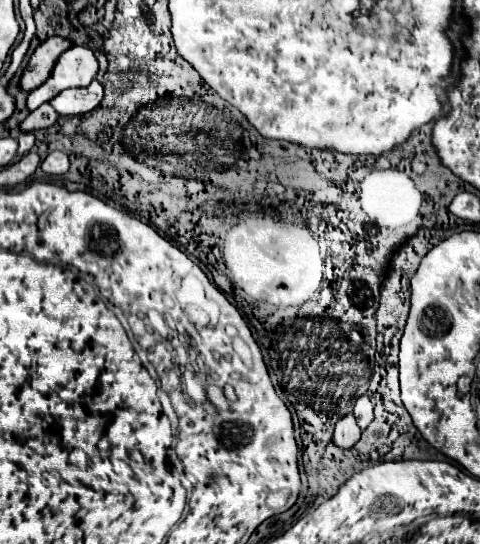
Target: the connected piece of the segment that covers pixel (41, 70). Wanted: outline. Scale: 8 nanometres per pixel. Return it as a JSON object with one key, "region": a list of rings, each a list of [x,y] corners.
{"region":[[[51,36],[47,38],[31,56],[27,68],[23,70],[23,78],[21,78],[21,88],[25,92],[35,90],[37,86],[41,86],[47,78],[49,72],[53,72],[53,66],[57,64],[59,54],[63,54],[65,50],[69,50],[69,46],[73,46],[73,42],[69,38],[61,38],[61,36]]]}

